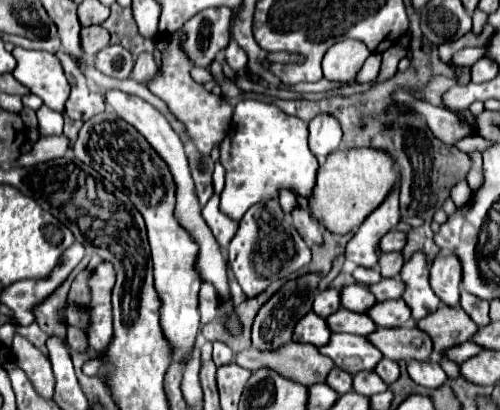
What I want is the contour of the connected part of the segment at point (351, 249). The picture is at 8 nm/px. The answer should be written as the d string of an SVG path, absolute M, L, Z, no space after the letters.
M394 187L388 197L364 219L364 223L358 227L354 237L346 245L346 259L360 267L376 267L380 249L378 241L384 233L388 233L392 227L396 227L400 219L398 213L398 187Z

